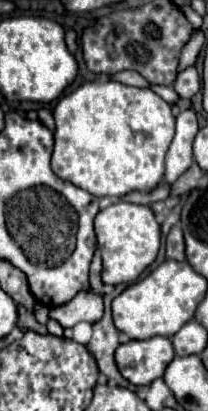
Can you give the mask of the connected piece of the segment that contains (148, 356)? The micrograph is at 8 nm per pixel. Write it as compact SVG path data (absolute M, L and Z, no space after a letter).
M153 336L149 340L131 340L127 344L121 344L115 352L115 362L119 372L131 384L139 386L161 378L173 356L175 350L171 346L171 340Z

